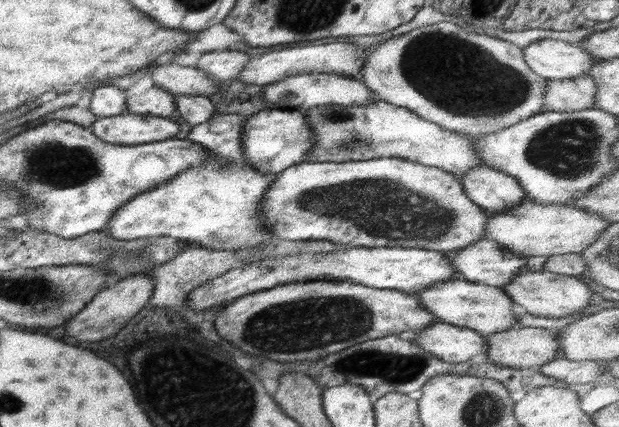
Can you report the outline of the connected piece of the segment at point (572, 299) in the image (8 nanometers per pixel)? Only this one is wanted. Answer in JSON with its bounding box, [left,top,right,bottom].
[500,271,600,318]

